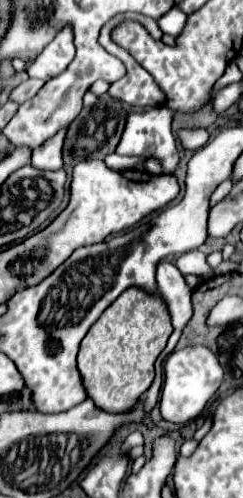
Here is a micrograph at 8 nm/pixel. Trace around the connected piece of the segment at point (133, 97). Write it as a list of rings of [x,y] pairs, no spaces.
[[[107,25],[101,29],[99,33],[99,43],[115,57],[119,57],[125,67],[127,67],[127,75],[119,81],[115,81],[111,87],[109,87],[109,95],[113,95],[115,99],[119,101],[125,101],[129,105],[135,105],[135,107],[159,107],[159,105],[165,105],[165,93],[161,91],[161,87],[155,83],[155,79],[135,61],[131,59],[131,55],[117,47],[109,33],[111,33],[113,25]]]

